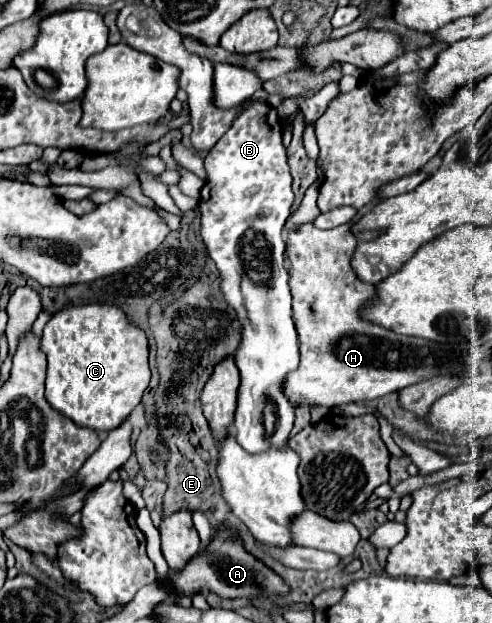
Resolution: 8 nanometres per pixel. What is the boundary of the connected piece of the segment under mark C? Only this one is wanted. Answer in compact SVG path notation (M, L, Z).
M70 305L44 327L42 349L48 357L46 399L80 427L116 429L140 403L150 383L148 337L116 305Z

